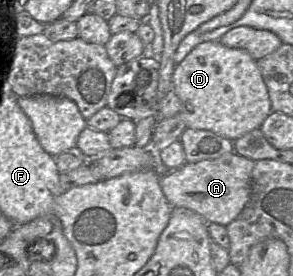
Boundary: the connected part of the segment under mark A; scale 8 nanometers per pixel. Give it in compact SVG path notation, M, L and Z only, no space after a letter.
M236 152L216 159L186 163L160 177L162 191L173 207L184 207L200 214L207 222L223 226L233 222L251 196L251 173L255 161Z

